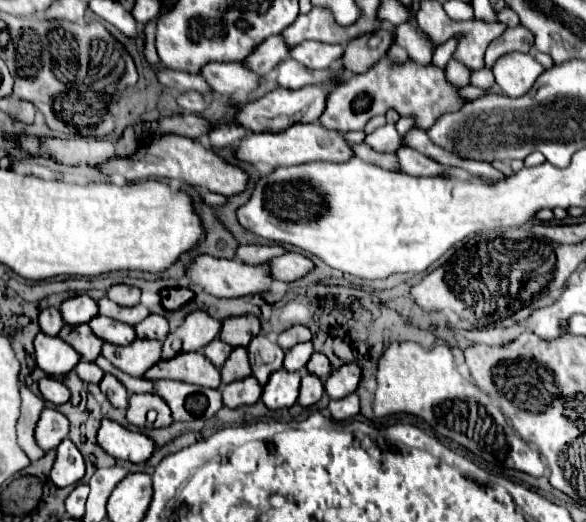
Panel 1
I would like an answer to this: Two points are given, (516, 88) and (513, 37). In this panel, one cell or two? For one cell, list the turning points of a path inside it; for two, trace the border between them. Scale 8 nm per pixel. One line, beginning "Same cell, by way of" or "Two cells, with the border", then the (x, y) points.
Two cells, with the border (492, 69), (494, 62), (498, 60), (498, 58), (501, 58), (504, 54), (507, 54), (508, 52), (534, 52)

